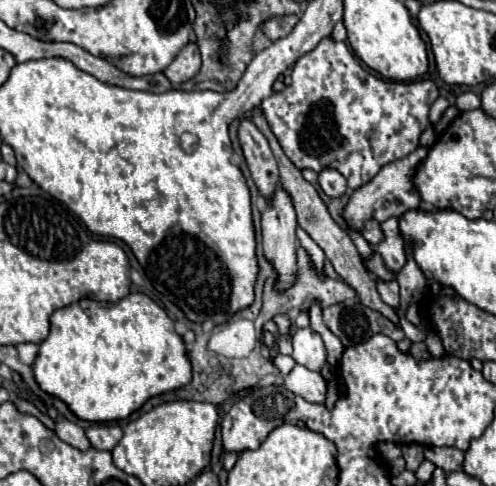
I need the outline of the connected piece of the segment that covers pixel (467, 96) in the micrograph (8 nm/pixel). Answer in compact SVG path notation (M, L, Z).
M462 92L460 96L456 96L454 106L458 108L458 112L476 110L476 108L480 108L480 96L474 94L474 92Z

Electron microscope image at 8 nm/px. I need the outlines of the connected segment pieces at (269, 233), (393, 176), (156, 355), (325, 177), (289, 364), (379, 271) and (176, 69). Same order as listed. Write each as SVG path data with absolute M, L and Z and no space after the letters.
M278 186L274 192L272 202L266 206L262 214L262 250L266 260L274 266L276 270L276 282L274 288L278 292L284 292L294 286L296 282L296 248L298 248L298 238L296 238L296 212L292 206L290 196Z
M418 148L416 152L412 152L410 156L402 158L402 160L396 160L396 162L390 162L388 166L384 166L368 184L356 188L346 206L344 206L344 220L346 220L346 226L348 230L356 230L356 232L362 232L364 224L374 218L374 220L388 220L392 216L400 216L404 214L404 210L414 210L420 206L420 194L416 194L416 186L412 186L412 170L416 170L416 166L424 160L424 154L428 152L428 148Z
M132 292L118 302L98 302L82 298L66 308L60 308L50 318L50 334L40 344L34 362L34 374L40 388L62 402L82 420L112 422L128 418L134 410L142 408L152 396L172 392L192 380L192 362L188 358L182 336L176 334L174 320L152 298L142 292Z
M324 170L318 174L318 184L324 190L326 196L330 198L340 198L342 194L348 192L346 178L338 170Z
M280 353L273 359L273 362L282 374L288 374L296 364L293 358Z
M374 254L374 256L366 262L366 268L368 268L372 274L376 274L376 278L382 278L382 280L392 280L392 278L396 278L394 274L388 274L388 270L384 270L384 262L380 262L380 256L378 256L378 254Z
M190 42L188 46L184 46L180 50L180 54L164 70L164 74L174 86L178 86L178 84L194 78L198 74L198 70L200 70L200 50L198 50L198 44Z

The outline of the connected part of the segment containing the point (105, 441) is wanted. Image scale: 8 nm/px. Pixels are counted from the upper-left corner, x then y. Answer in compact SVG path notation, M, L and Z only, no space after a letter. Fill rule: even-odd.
M94 424L86 430L86 434L92 446L98 450L112 450L122 438L122 430L118 424Z

